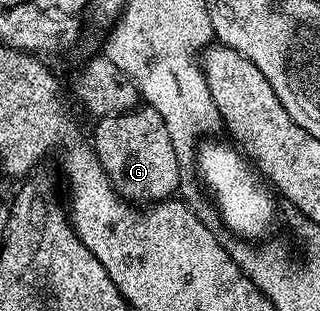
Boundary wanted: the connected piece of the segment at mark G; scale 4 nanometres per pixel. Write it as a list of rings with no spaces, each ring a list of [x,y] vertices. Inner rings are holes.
[[[140,106],[131,112],[102,117],[95,128],[95,157],[111,180],[115,193],[135,206],[150,206],[172,199],[179,188],[181,157],[169,138],[169,130],[150,106]]]

